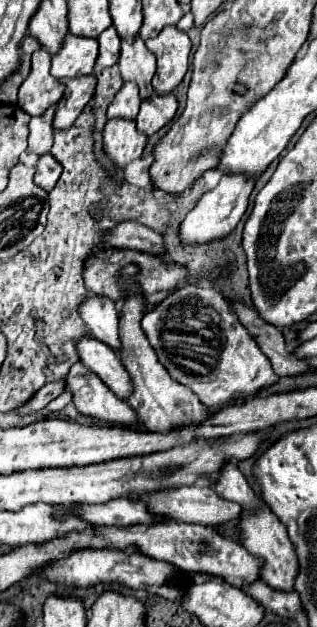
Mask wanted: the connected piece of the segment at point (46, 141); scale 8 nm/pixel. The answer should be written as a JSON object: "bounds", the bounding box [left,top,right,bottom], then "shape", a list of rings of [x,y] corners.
{"bounds":[26,105,56,155],"shape":[[[56,105],[48,107],[44,115],[30,119],[30,135],[28,135],[28,149],[26,149],[28,153],[36,153],[36,155],[50,153],[50,147],[54,143],[54,127],[52,127],[54,111]]]}

